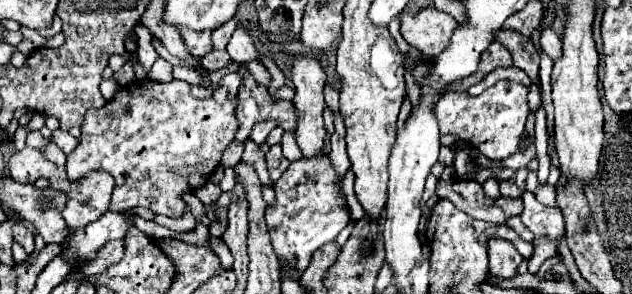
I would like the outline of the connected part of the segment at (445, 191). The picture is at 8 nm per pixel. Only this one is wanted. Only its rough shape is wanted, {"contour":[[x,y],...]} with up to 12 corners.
{"contour":[[480,182],[438,184],[468,216],[506,224],[522,212],[522,200],[488,198]]}

